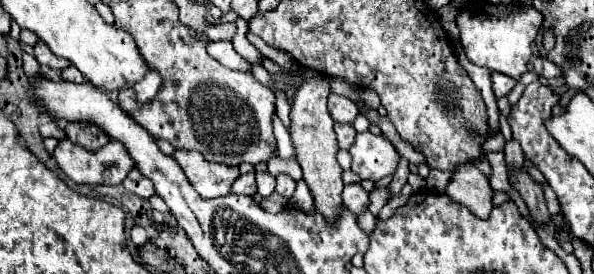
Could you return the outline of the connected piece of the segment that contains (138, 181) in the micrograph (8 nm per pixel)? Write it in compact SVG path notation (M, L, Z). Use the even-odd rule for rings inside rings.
M137 168L131 170L131 174L125 178L123 186L125 186L125 190L129 190L129 192L137 194L139 198L145 198L145 200L151 198L151 196L155 194L155 186L153 186L153 182L151 182L147 176L143 176Z

